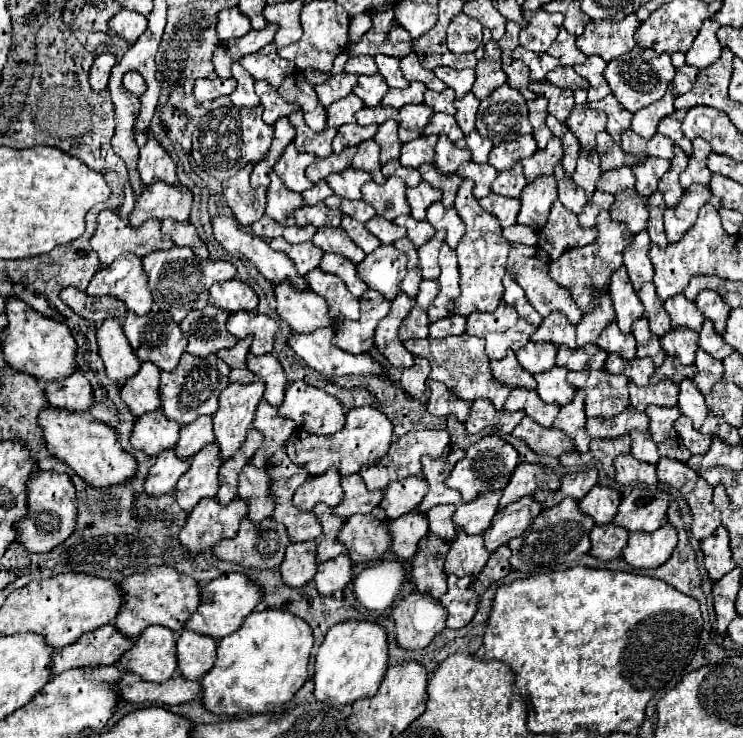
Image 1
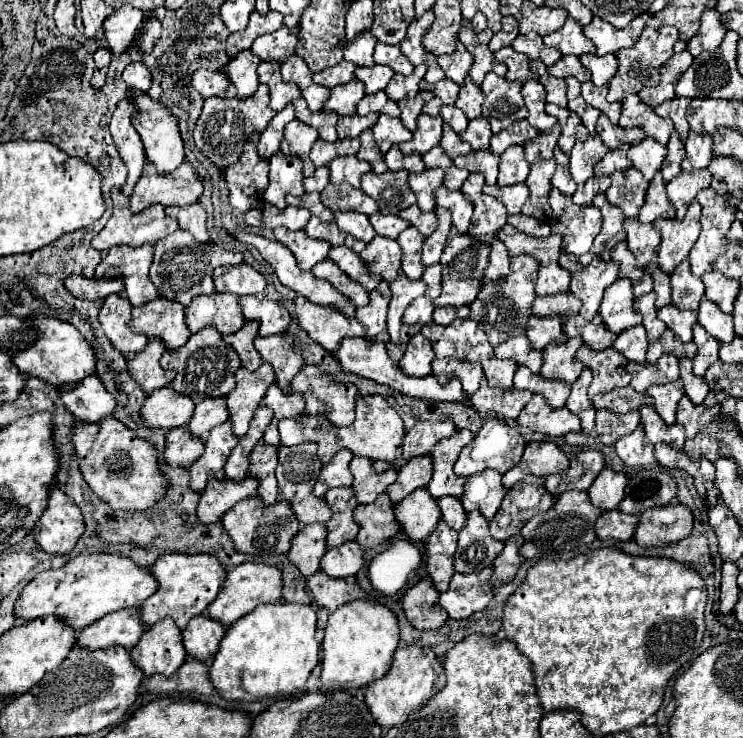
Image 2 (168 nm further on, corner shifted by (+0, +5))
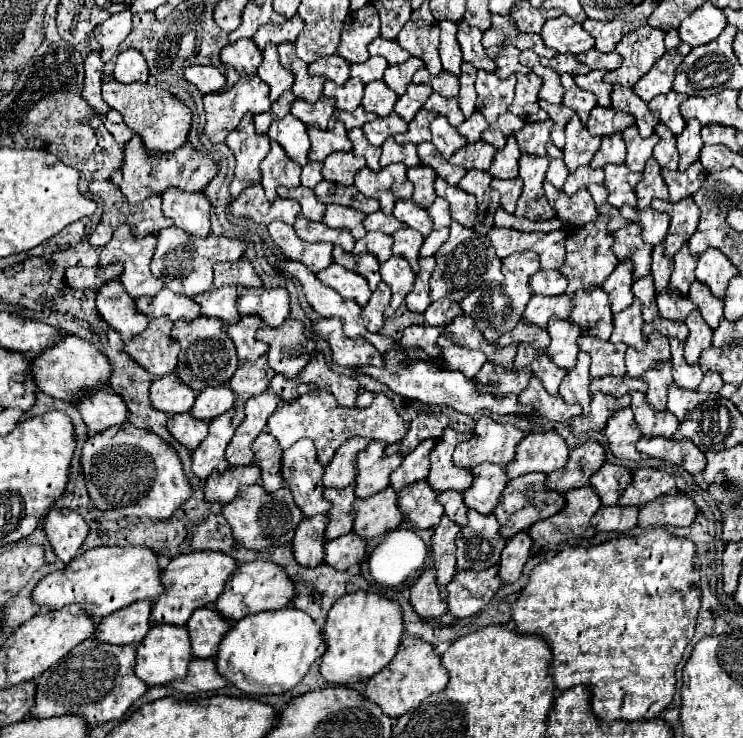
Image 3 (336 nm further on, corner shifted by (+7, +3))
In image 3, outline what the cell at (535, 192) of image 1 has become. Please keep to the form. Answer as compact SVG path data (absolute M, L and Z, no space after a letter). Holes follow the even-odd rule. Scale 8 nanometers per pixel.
M521 156L519 158L519 176L523 180L523 192L515 210L515 216L525 216L531 222L551 220L555 218L553 208L549 206L545 192L543 192L543 180L549 166L549 158L539 156Z

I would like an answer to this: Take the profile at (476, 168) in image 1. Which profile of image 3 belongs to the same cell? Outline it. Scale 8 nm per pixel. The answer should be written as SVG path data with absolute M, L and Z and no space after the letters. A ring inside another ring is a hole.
M483 140L475 142L475 144L467 144L463 150L459 150L457 154L453 154L453 158L449 160L455 166L463 166L465 170L477 168L477 170L485 170L489 172L491 160L495 156L495 148Z

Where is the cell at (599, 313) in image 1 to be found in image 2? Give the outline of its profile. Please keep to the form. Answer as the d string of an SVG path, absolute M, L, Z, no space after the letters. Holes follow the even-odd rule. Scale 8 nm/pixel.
M594 256L592 262L572 272L570 290L582 300L580 316L582 318L594 318L594 314L600 308L604 290L618 278L618 262L616 260L604 260L600 256Z

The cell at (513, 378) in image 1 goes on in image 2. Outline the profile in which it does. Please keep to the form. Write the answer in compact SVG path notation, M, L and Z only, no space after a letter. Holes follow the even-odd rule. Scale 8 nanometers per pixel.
M526 336L510 338L508 342L494 348L496 358L512 358L518 364L528 366L532 372L540 372L542 366L542 350L534 350Z

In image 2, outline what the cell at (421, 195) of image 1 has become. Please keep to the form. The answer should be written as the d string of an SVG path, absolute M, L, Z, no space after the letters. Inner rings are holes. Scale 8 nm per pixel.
M426 168L424 172L412 172L408 182L414 194L418 196L418 208L424 212L434 210L434 190L442 184L444 174L440 168Z

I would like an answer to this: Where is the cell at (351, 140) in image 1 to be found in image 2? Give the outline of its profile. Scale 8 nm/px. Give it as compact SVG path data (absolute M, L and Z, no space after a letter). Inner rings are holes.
M372 112L368 116L360 116L360 114L352 114L352 116L342 116L336 124L338 130L338 138L356 138L362 130L372 128L378 120L378 112Z

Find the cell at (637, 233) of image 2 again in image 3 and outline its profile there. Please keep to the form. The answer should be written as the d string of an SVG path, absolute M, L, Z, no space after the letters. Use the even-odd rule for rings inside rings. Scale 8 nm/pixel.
M623 206L621 214L629 222L641 226L641 238L645 238L647 244L657 246L657 244L663 242L667 228L669 228L669 216L665 216L665 212L657 212L653 208L637 210L637 208L631 208L631 206Z

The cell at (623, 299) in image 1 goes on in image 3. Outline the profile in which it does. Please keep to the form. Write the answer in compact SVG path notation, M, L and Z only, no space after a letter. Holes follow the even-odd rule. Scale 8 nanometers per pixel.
M627 224L613 234L613 252L617 258L633 262L633 276L647 276L651 270L651 246L641 240L641 228L637 224Z

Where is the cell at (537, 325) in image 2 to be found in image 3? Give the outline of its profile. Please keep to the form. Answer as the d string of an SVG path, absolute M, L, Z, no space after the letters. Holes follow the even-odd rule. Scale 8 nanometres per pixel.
M533 296L525 308L523 322L537 328L547 328L551 318L567 320L571 312L571 296Z

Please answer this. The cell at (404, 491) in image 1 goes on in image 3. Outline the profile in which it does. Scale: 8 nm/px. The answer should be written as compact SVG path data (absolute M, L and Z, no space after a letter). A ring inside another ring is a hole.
M435 440L421 442L411 454L407 454L401 462L401 466L391 474L391 488L399 492L401 488L425 480L429 474L429 452L435 446Z

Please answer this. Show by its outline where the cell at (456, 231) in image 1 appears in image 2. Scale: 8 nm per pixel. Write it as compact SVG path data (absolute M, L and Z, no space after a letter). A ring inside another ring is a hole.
M440 186L434 196L436 196L436 206L442 206L442 208L446 208L446 210L452 212L452 222L454 222L454 226L456 226L460 232L468 232L474 204L472 204L460 190L452 192L452 190L448 190L446 186Z

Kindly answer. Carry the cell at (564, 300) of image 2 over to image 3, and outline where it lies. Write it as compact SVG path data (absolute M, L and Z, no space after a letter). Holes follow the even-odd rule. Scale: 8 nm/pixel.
M539 270L531 276L531 288L539 296L561 296L565 294L567 280L557 270Z

